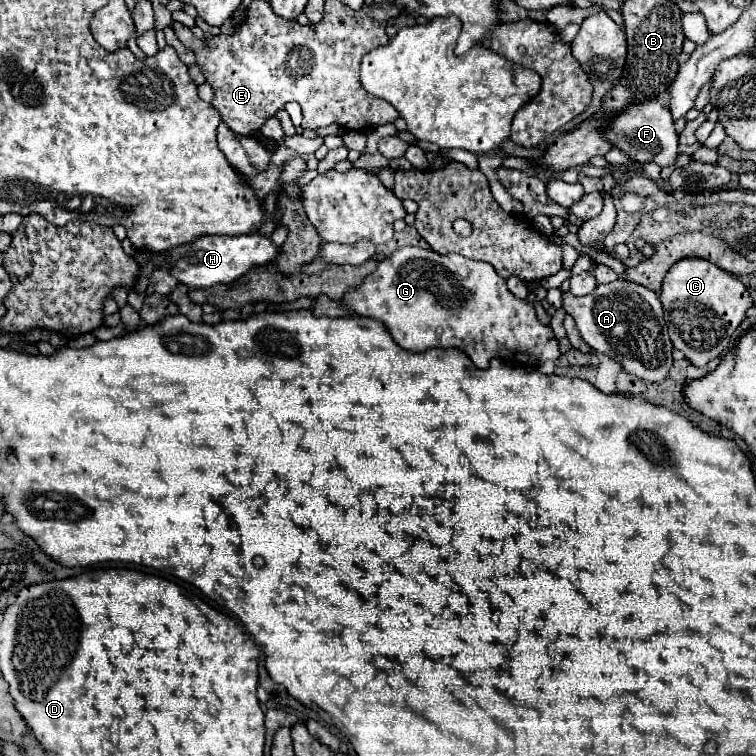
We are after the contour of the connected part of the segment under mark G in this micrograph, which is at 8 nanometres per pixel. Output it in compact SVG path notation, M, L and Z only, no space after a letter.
M421 247L397 249L395 253L385 257L371 275L367 275L361 287L349 291L343 297L343 303L359 315L383 321L393 339L407 351L455 347L467 353L479 369L487 369L489 361L495 357L519 365L537 367L543 361L555 361L561 355L553 329L537 319L535 309L527 299L515 297L507 289L505 279L489 263L473 261L457 253L439 255L431 249Z

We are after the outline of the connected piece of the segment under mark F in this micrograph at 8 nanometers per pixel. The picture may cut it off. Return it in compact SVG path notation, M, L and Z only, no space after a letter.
M657 101L635 105L629 107L627 111L621 111L611 123L611 127L607 127L605 137L611 139L615 147L631 155L631 159L641 163L653 161L659 167L673 167L679 155L679 135L675 133L675 123L671 119L671 113L667 107L659 105Z

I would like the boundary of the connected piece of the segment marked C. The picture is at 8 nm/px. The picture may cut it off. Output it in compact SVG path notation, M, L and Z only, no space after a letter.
M681 259L679 263L675 263L675 267L671 267L663 279L663 291L661 291L659 299L665 309L669 337L673 341L675 349L681 351L695 367L705 367L709 361L713 361L725 353L733 331L741 325L747 309L753 305L751 297L747 293L747 287L739 281L739 277L715 267L713 263L707 263L705 259Z

